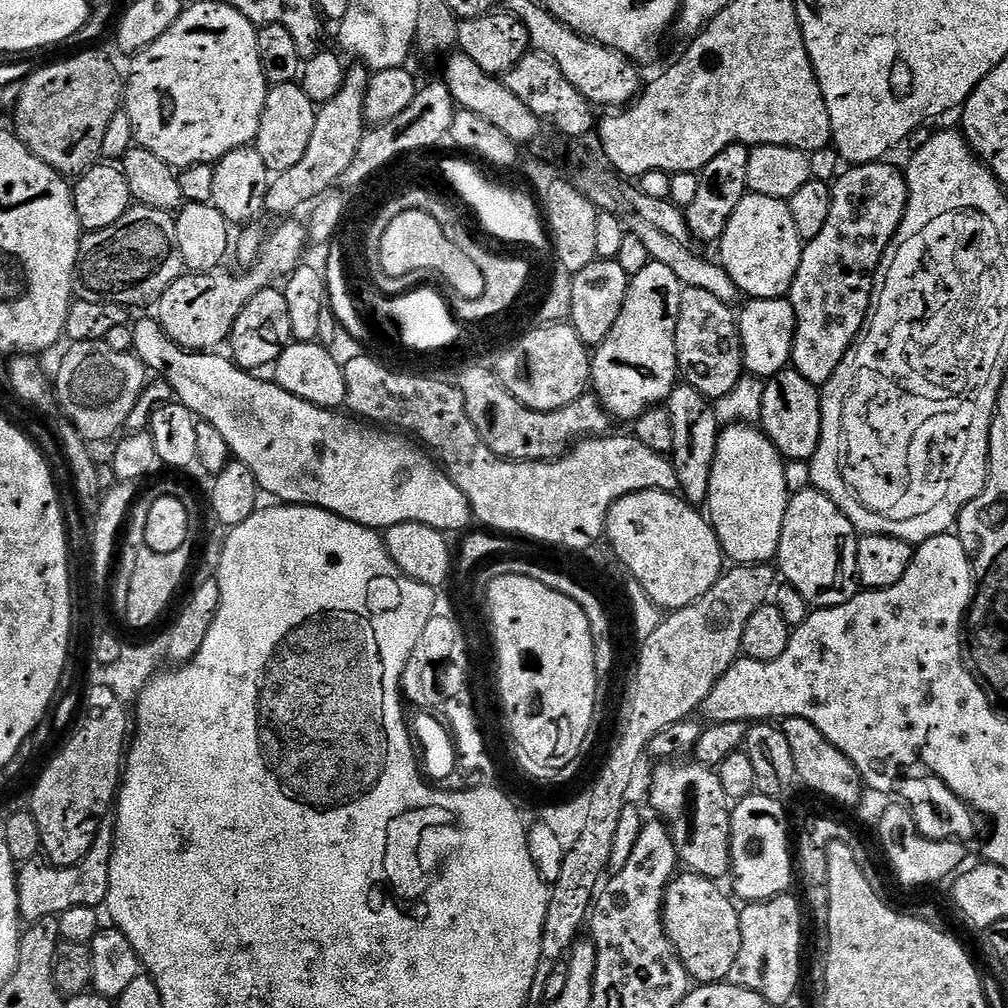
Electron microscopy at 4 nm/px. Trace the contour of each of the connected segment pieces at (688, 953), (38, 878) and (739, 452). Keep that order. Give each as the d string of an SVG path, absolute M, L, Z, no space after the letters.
M681 871L665 890L664 929L689 977L693 981L704 982L709 979L708 928L739 929L740 914L737 905L732 905L733 897L727 891L724 893L714 881L696 872L699 871Z
M93 850L88 857L72 868L55 868L50 863L32 860L19 869L16 877L18 886L18 906L20 919L35 922L42 918L55 916L59 918L66 910L75 908L96 908L108 899L108 863L111 851Z
M737 423L719 429L713 466L706 485L706 515L716 531L721 550L733 565L767 565L775 561L790 499L788 472L784 465L784 456L759 427Z

